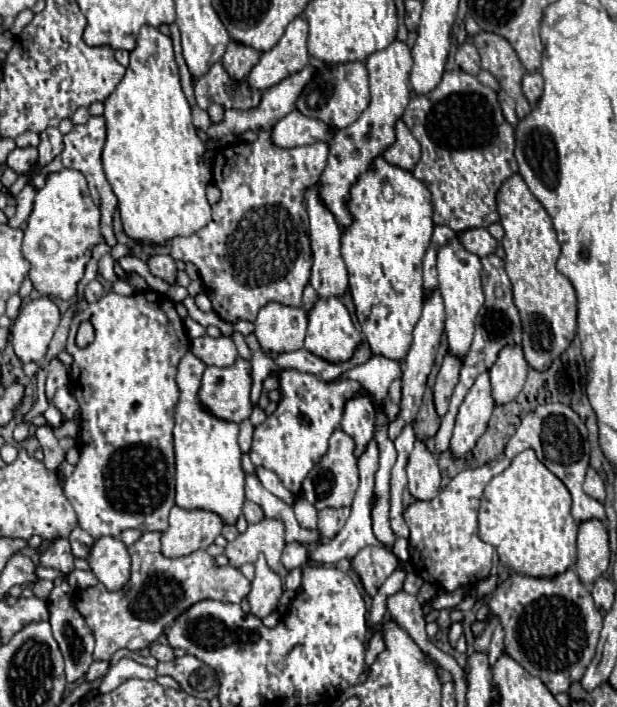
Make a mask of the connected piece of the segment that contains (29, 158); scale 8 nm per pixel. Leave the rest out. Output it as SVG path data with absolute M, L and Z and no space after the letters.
M15 148L7 158L7 166L17 174L29 172L35 162L37 162L37 148Z

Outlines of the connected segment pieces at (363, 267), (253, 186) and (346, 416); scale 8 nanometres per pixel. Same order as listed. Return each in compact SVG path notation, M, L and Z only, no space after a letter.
M377 156L367 172L363 172L351 186L349 200L345 204L351 214L351 224L345 226L341 232L341 256L349 272L349 290L355 302L357 320L373 354L403 360L411 346L413 328L423 308L421 262L427 248L431 246L433 236L431 192L409 170L389 164L383 156Z
M261 130L257 140L255 142L241 142L241 144L229 144L229 146L223 146L215 152L213 156L213 164L211 164L211 170L213 170L213 180L215 180L215 186L221 190L221 200L217 204L213 204L213 218L211 222L197 230L195 234L191 236L177 236L171 240L171 256L175 260L183 260L183 262L193 262L201 274L201 280L203 280L203 286L205 286L205 292L213 304L213 310L219 314L219 318L227 320L227 322L237 322L237 320L249 320L253 322L259 308L265 306L267 302L281 302L281 304L287 304L287 306L301 306L301 294L303 294L303 288L305 284L309 282L309 274L311 274L311 248L309 248L309 220L307 220L307 212L305 212L305 204L303 204L303 192L307 186L315 184L323 172L327 164L327 144L325 142L317 142L317 144L311 144L311 146L295 146L295 148L279 148L273 144L271 140L271 130Z
M361 388L353 398L347 400L343 410L343 420L341 420L341 430L355 440L357 456L365 450L365 444L371 440L375 430L373 426L375 426L373 402L369 398L369 392Z

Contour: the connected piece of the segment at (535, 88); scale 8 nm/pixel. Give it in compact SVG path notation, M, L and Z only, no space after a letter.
M525 72L521 84L523 84L523 94L525 94L525 98L527 98L529 104L533 106L533 104L539 100L539 96L541 96L541 88L543 88L543 78L541 78L541 74L539 74L539 72Z

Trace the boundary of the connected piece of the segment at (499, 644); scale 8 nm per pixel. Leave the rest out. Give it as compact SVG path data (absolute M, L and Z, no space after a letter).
M491 618L487 628L475 636L475 650L479 652L487 652L489 654L489 664L495 664L497 656L501 656L503 652L503 626L499 622L499 618Z

